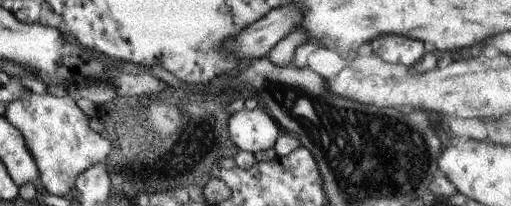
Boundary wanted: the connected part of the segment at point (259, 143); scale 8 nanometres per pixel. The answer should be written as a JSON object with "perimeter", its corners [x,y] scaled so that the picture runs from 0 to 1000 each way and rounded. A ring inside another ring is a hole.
{"perimeter":[[[472,524],[446,568],[444,670],[460,714],[487,743],[526,723],[542,675],[544,607],[509,524]]]}

